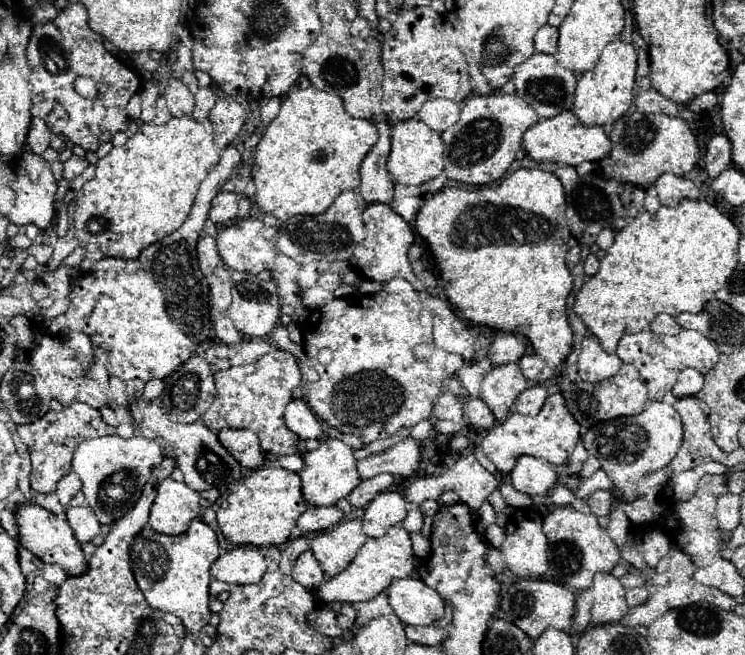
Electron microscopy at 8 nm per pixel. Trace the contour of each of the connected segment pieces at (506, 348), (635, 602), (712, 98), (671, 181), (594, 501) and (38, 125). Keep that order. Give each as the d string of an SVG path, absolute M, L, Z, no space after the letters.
M498 332L491 344L487 357L494 364L506 364L506 362L518 362L525 354L527 348L526 339L515 333Z
M636 586L636 588L630 588L628 592L626 592L626 602L628 602L628 606L640 606L640 604L644 604L648 600L648 590L644 588L644 586Z
M704 92L704 94L700 94L698 98L694 98L694 100L690 102L690 108L692 108L694 112L700 112L700 110L712 108L714 104L716 104L716 94L714 94L714 92Z
M672 172L662 174L654 184L660 204L678 204L684 198L698 198L700 190L690 179Z
M594 492L590 498L588 498L588 504L592 506L592 512L600 518L602 514L608 514L610 512L610 504L612 504L612 494L610 492Z
M32 118L28 138L26 138L28 148L40 156L50 146L50 140L52 140L52 132L46 128L46 124L40 118Z

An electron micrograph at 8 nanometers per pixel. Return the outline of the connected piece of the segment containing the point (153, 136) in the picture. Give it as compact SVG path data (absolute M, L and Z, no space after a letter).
M218 98L214 108L210 110L208 120L204 122L196 122L192 116L180 116L180 118L170 118L166 124L160 126L142 124L138 132L130 136L124 146L112 148L112 152L98 162L94 180L82 186L76 198L76 212L74 212L74 228L78 240L84 246L90 246L90 242L98 244L102 252L112 258L124 258L124 260L138 258L144 248L148 248L156 240L172 234L182 226L182 222L192 212L202 180L206 178L210 168L220 160L220 152L222 152L220 148L230 146L238 136L238 132L244 128L244 124L246 124L246 112L232 98Z

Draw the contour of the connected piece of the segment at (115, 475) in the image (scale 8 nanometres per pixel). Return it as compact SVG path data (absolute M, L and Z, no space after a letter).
M108 434L102 438L90 438L76 446L72 456L72 472L82 480L82 492L86 496L86 506L96 514L102 524L114 524L122 518L138 500L142 486L150 480L152 466L164 460L162 448L156 440L144 438L142 434L134 434L124 440L116 434Z

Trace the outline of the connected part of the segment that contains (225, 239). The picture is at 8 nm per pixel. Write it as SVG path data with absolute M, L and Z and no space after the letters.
M244 218L238 224L226 226L218 234L218 252L224 260L224 264L230 270L244 270L248 274L260 274L262 270L272 270L276 262L276 242L278 242L278 230L274 226L264 224L258 218Z

